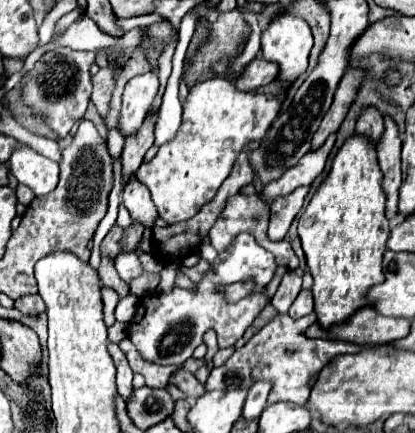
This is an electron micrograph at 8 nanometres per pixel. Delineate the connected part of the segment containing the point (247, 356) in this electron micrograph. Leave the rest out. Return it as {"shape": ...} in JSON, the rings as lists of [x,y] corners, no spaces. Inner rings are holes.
{"shape":[[[313,311],[301,319],[293,319],[287,313],[279,313],[273,321],[269,321],[259,333],[255,333],[243,347],[235,349],[235,353],[221,365],[211,369],[209,379],[205,383],[207,391],[213,389],[251,389],[255,381],[271,381],[271,391],[267,403],[291,401],[297,405],[305,405],[311,387],[309,379],[315,377],[331,357],[339,353],[359,353],[365,347],[359,347],[349,341],[339,339],[309,339],[305,335],[307,328],[317,321]]]}

